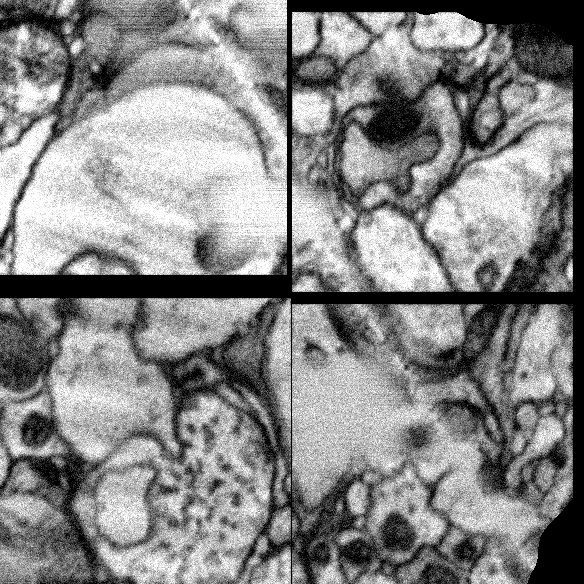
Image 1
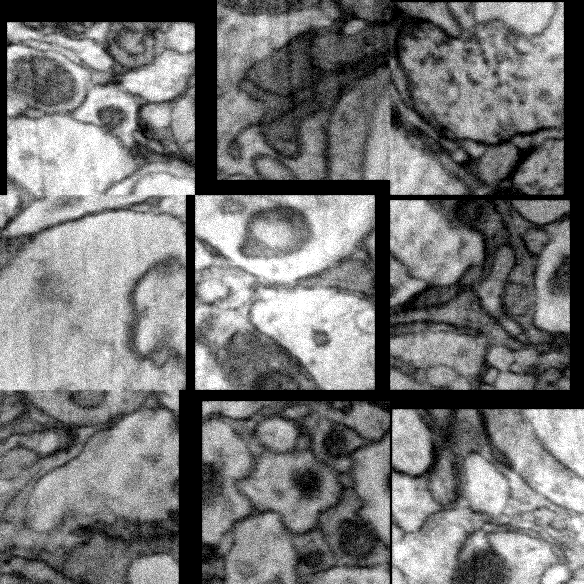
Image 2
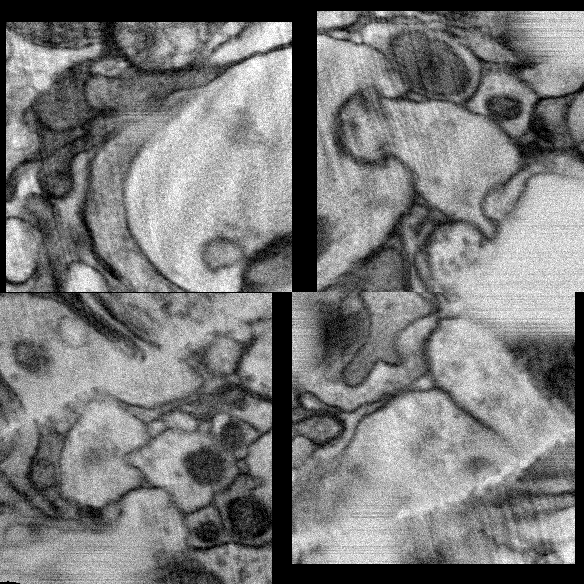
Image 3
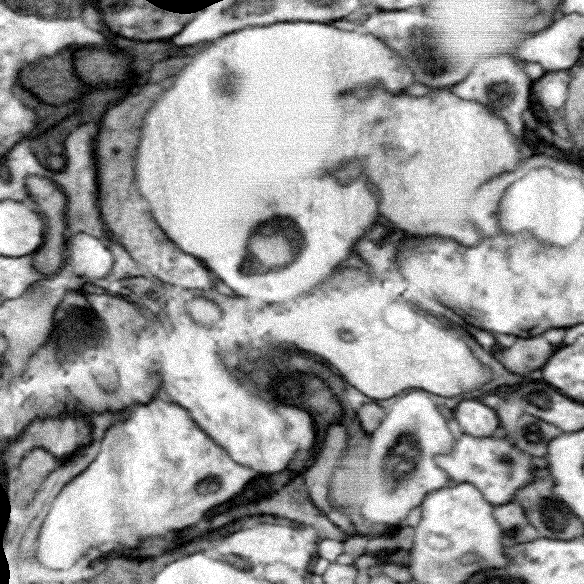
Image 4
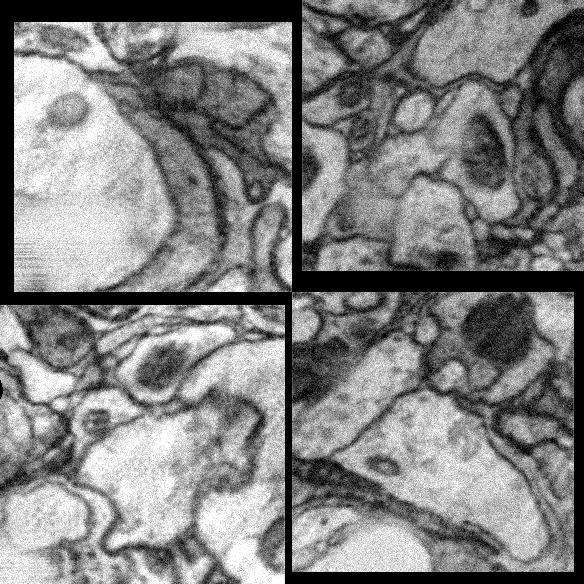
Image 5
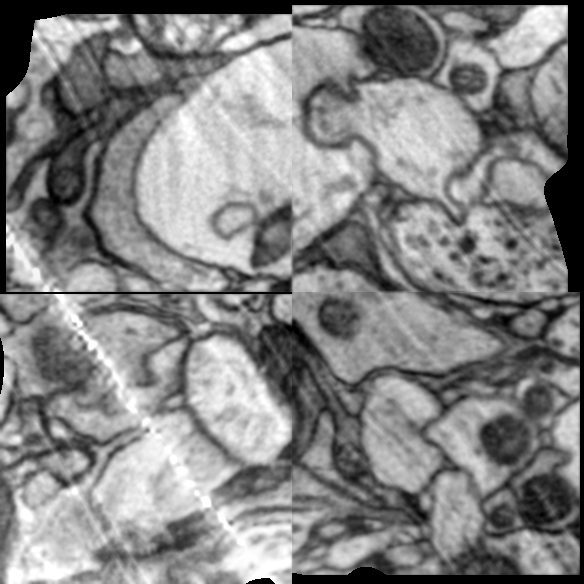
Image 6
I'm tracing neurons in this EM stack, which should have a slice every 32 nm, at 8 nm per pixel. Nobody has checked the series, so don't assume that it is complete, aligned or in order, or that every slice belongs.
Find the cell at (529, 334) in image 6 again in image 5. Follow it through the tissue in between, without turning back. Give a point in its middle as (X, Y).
(367, 46)

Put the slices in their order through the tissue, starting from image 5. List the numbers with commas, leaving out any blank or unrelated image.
5, 4, 2, 1, 3, 6

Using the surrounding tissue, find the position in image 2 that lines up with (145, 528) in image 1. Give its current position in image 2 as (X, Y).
(530, 25)

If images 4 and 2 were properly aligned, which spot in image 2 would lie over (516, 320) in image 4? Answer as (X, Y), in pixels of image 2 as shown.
(485, 126)

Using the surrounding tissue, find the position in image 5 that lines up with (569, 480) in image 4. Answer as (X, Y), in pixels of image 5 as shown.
(329, 178)

